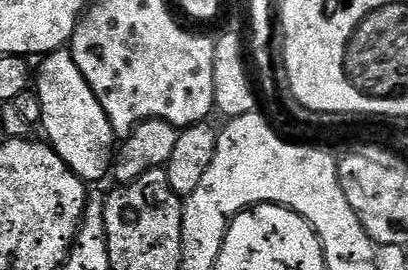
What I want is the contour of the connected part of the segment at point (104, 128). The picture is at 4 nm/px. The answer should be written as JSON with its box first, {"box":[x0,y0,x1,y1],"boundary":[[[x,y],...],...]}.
{"box":[36,48,116,183],"boundary":[[[69,48],[47,53],[41,61],[42,66],[36,69],[36,92],[42,112],[40,129],[46,132],[45,140],[81,181],[102,183],[111,172],[116,152],[112,123],[108,123],[104,107],[100,107],[96,95],[92,95],[92,87],[88,87],[84,75],[80,75],[80,67],[76,67]]]}

